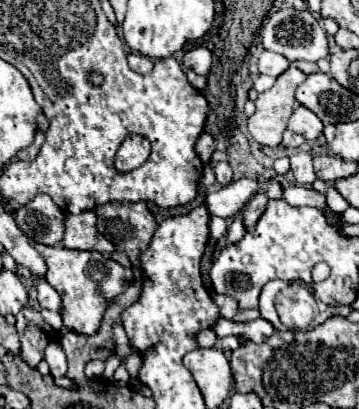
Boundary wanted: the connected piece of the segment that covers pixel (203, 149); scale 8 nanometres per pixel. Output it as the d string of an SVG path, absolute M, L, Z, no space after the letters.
M203 133L201 139L197 139L195 151L197 151L197 155L199 155L199 159L201 159L203 163L209 163L209 157L211 157L213 151L215 151L215 141L213 141L213 137L211 137L209 133Z

